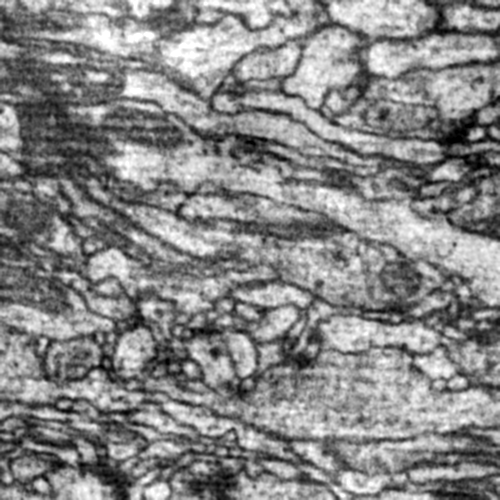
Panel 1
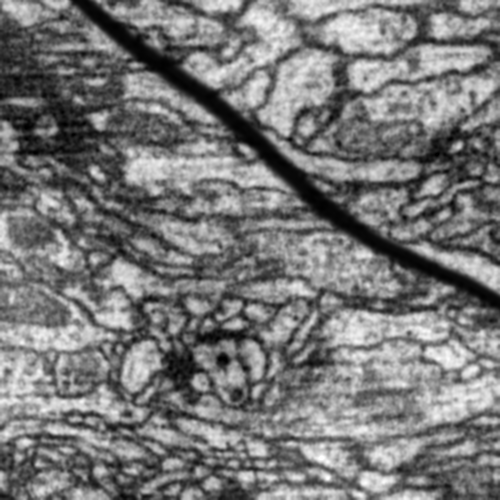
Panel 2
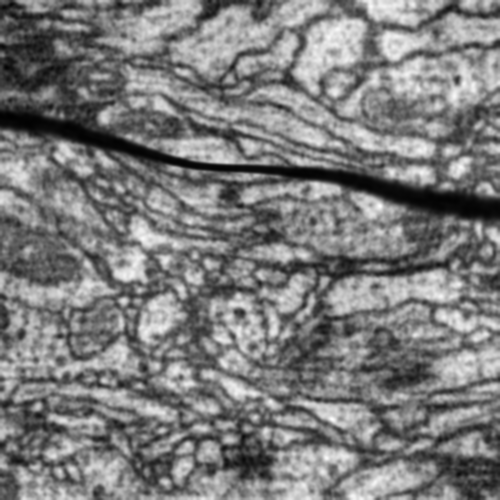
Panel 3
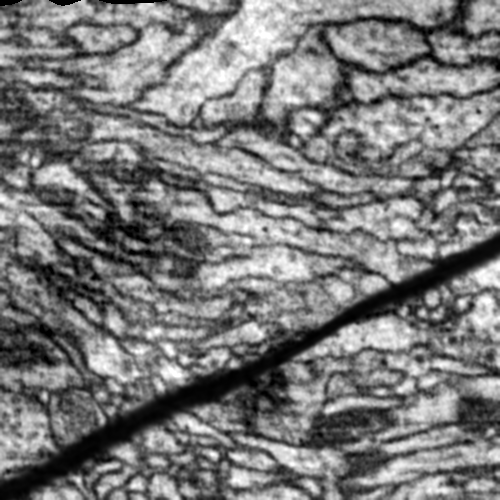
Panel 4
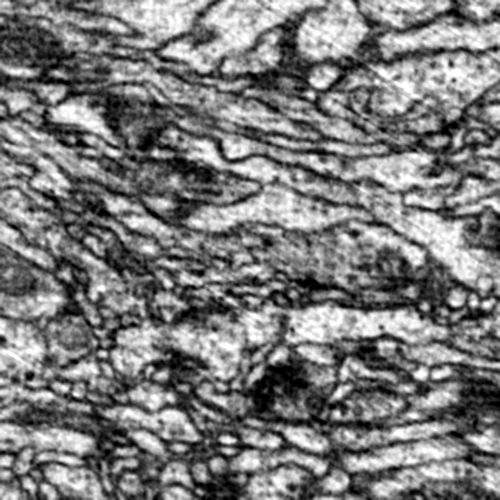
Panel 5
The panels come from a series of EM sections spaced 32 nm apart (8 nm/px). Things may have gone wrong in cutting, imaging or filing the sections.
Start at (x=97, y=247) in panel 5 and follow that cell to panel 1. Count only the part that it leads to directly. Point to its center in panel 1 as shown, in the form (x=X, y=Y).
(x=92, y=246)

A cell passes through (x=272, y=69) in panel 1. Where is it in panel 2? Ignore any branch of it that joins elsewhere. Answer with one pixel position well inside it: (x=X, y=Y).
(x=251, y=95)

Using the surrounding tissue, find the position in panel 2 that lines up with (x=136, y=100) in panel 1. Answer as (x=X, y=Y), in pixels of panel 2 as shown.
(x=138, y=102)

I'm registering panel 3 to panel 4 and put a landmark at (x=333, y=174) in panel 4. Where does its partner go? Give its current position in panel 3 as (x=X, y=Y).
(x=358, y=132)

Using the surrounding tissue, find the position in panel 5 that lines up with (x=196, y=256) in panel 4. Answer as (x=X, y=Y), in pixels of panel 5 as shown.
(x=205, y=198)

